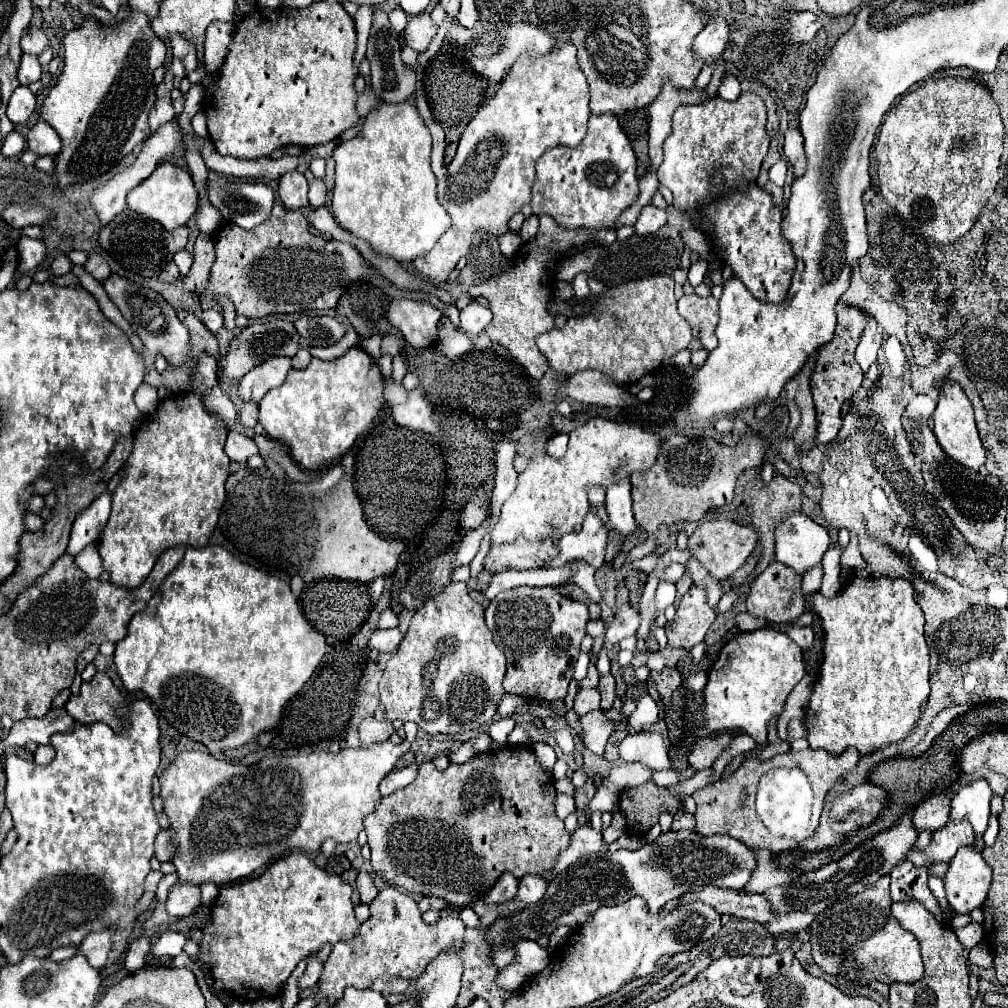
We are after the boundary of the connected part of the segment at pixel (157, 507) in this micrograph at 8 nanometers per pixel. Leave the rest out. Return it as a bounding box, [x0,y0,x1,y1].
[98,393,230,589]

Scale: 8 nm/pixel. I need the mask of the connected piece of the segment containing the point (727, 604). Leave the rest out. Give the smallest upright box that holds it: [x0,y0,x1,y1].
[716,585,740,615]

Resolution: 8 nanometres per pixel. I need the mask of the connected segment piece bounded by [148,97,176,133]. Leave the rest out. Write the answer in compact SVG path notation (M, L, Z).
M170 97L168 99L158 99L154 103L154 107L152 107L152 111L150 111L150 117L148 117L148 123L150 123L152 133L160 125L164 125L166 121L172 121L174 117L176 117L176 113L174 113L174 107L172 107L172 99Z

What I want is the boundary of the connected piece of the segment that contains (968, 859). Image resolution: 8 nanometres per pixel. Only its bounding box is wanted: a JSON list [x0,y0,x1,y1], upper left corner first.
[944,847,992,915]

